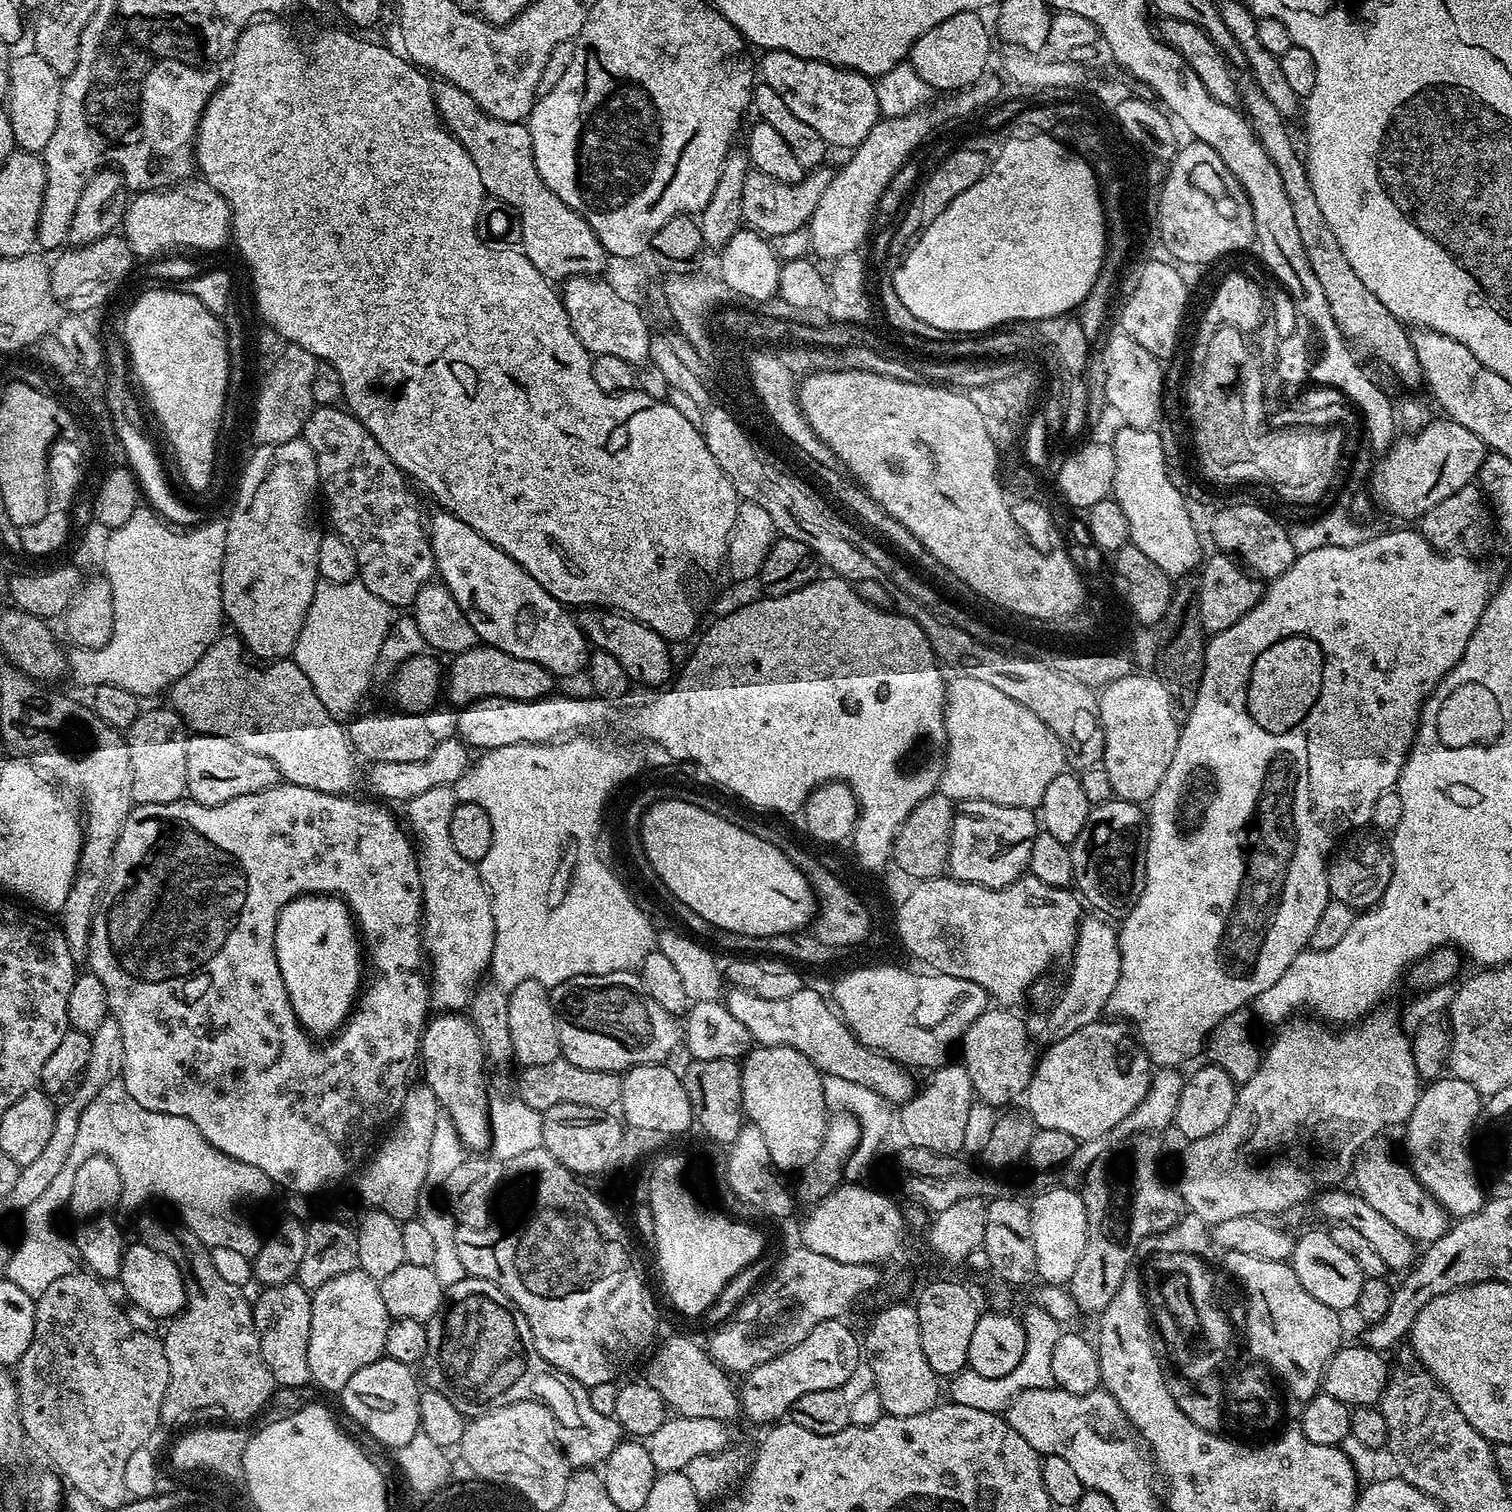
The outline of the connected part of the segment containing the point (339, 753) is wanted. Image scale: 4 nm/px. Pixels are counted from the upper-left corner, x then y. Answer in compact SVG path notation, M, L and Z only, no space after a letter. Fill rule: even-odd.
M217 635L200 661L186 674L182 674L182 678L173 682L170 689L172 711L180 716L185 725L192 727L193 733L230 738L230 742L238 742L242 750L270 758L270 762L274 762L281 777L289 784L306 786L319 792L351 793L352 783L356 780L356 760L352 757L354 749L345 725L337 717L331 716L326 706L322 706L322 698L314 694L310 678L306 678L295 659L273 660L261 666L246 655L244 642L239 636L224 635Z

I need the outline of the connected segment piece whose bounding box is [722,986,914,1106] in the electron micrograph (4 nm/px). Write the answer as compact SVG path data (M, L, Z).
M805 986L798 990L798 994L790 994L790 998L754 998L754 994L746 994L746 990L729 987L722 1003L738 1022L742 1022L742 1026L746 1026L746 1030L750 1030L757 1045L793 1048L798 1054L810 1058L824 1076L846 1078L846 1082L866 1086L892 1106L908 1103L914 1095L914 1087L911 1078L904 1073L907 1071L883 1052L868 1048L848 1027L839 1011L825 1000L812 986Z

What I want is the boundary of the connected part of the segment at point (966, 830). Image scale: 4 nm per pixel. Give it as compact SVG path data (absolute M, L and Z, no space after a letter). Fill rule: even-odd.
M965 800L952 818L947 871L955 879L987 888L1004 888L1028 872L1030 846L1038 831L1038 816L1030 808L1011 808L985 800Z

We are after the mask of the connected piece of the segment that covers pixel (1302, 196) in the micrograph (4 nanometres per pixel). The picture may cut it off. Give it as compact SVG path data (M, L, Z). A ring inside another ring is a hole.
M1243 91L1242 96L1248 103L1246 119L1256 132L1257 139L1270 156L1270 162L1278 168L1278 175L1282 178L1282 186L1286 186L1286 198L1290 198L1290 207L1294 210L1294 223L1298 225L1298 234L1302 237L1302 250L1306 250L1306 258L1310 262L1310 270L1314 270L1314 278L1322 285L1322 294L1326 294L1326 302L1330 306L1330 314L1334 314L1334 322L1340 327L1344 339L1356 344L1368 356L1373 356L1380 364L1385 364L1402 383L1408 388L1421 387L1420 363L1418 354L1414 352L1409 329L1397 316L1390 314L1378 298L1370 290L1366 290L1366 282L1354 274L1354 266L1346 262L1342 254L1342 246L1338 246L1338 238L1326 226L1322 218L1322 210L1318 210L1318 200L1310 190L1308 170L1305 161L1296 153L1292 145L1292 136L1283 121L1266 118L1261 106L1254 101L1255 91ZM1340 304L1348 304L1348 308L1340 308ZM1356 343L1356 344L1355 344Z

